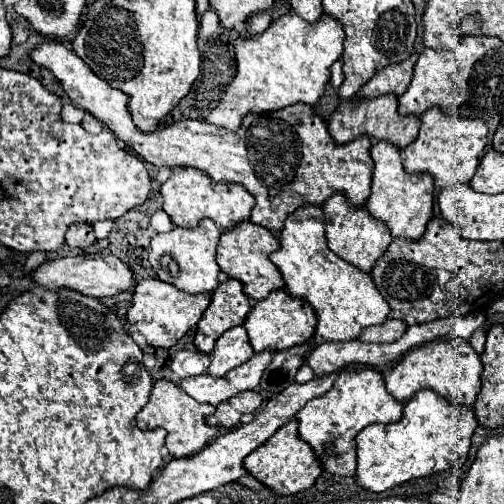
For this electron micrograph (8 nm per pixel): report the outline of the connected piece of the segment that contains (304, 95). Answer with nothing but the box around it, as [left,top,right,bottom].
[209,13,343,133]

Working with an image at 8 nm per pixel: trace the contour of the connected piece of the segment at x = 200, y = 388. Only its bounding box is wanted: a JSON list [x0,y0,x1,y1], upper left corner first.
[177,351,273,405]

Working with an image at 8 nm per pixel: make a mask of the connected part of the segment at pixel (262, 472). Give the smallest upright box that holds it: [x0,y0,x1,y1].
[245,419,323,495]

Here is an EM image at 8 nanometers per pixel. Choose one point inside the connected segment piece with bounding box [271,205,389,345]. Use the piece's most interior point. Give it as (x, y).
(345, 300)

